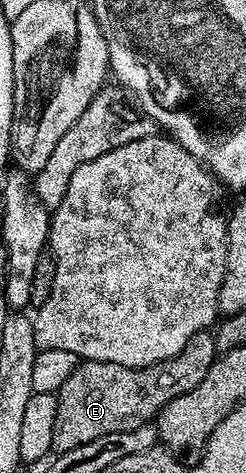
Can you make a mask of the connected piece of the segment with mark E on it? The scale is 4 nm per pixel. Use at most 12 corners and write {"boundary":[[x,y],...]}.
{"boundary":[[199,332],[145,368],[85,360],[62,382],[53,444],[69,452],[155,421],[206,378]]}

